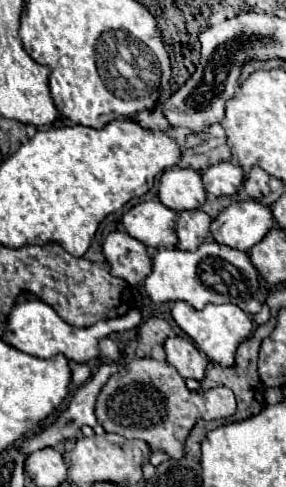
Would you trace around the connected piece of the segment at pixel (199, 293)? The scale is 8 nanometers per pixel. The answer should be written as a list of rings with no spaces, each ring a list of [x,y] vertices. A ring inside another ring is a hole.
[[[203,242],[197,250],[161,250],[153,256],[153,272],[145,278],[139,296],[139,308],[143,302],[163,304],[183,300],[195,310],[203,310],[205,304],[243,304],[259,288],[259,274],[253,268],[249,256],[217,242]]]

